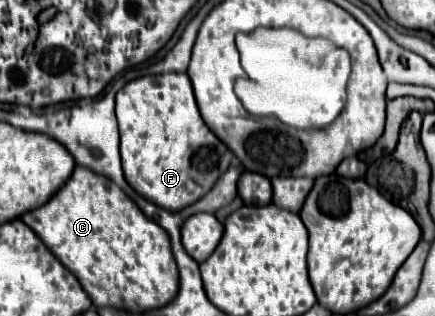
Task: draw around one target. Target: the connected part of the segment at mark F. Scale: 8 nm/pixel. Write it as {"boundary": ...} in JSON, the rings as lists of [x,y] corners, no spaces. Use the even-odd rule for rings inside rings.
{"boundary":[[[186,73],[146,75],[130,81],[116,93],[116,117],[126,181],[136,193],[162,209],[180,211],[196,203],[230,167],[232,151],[202,121]],[[202,147],[212,151],[208,165],[192,159]]]}

